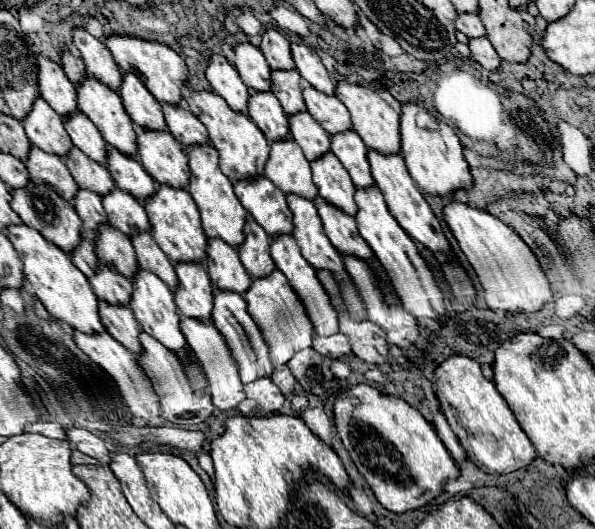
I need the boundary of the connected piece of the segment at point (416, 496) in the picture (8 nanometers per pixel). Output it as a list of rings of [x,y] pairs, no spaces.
[[[361,383],[347,389],[345,397],[337,397],[335,427],[359,473],[387,511],[419,509],[439,497],[447,481],[459,477],[459,467],[433,425],[403,399],[383,395],[375,387]]]

